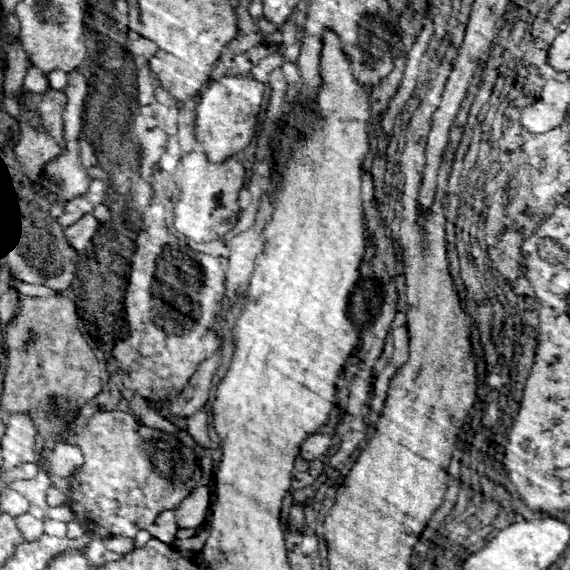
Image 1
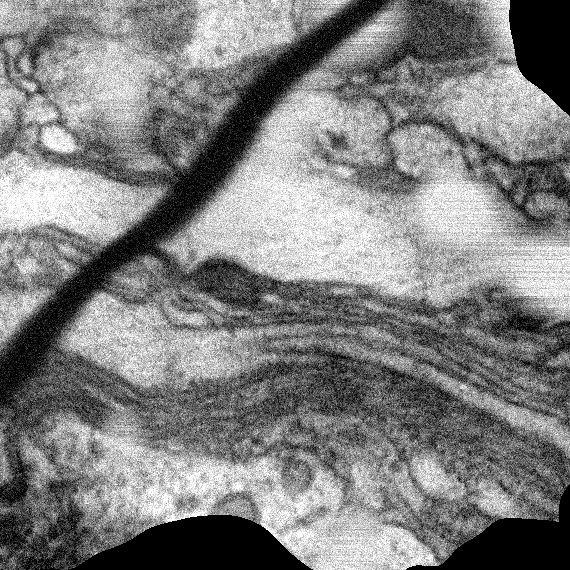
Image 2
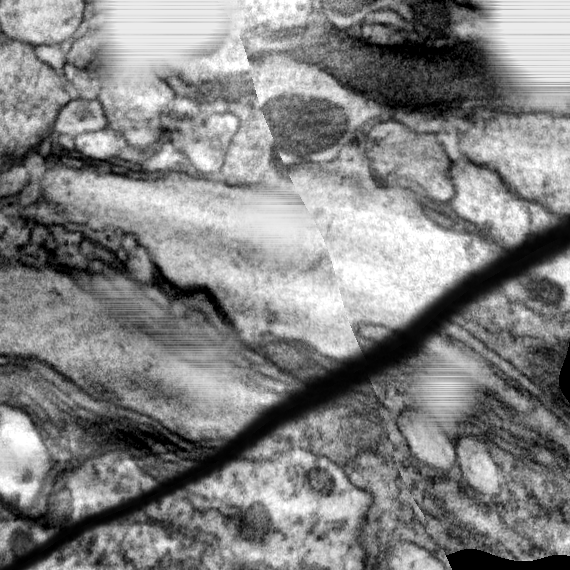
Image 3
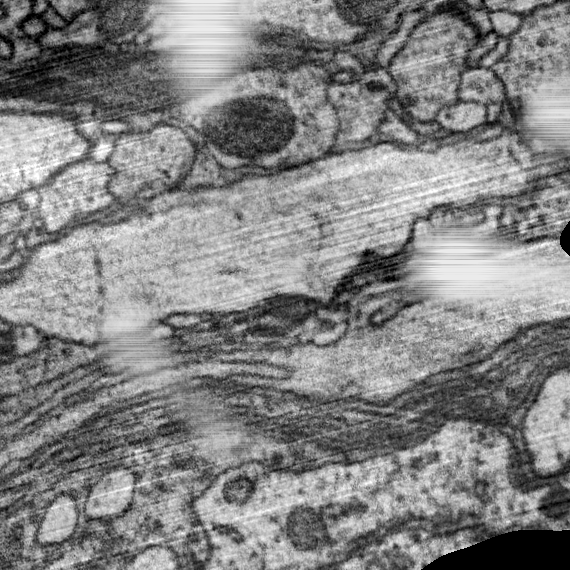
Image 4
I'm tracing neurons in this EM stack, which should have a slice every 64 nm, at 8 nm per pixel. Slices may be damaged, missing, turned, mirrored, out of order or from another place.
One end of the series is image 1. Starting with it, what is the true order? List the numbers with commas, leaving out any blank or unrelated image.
1, 2, 4, 3

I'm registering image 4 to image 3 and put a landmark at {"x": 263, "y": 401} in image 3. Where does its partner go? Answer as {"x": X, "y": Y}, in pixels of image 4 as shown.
{"x": 320, "y": 354}

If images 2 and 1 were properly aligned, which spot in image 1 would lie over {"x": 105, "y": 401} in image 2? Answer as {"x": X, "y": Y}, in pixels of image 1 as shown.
{"x": 485, "y": 428}

